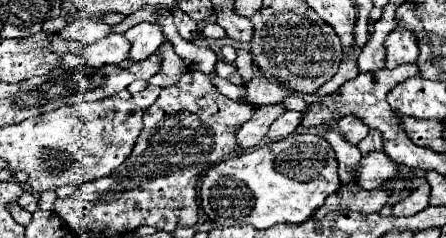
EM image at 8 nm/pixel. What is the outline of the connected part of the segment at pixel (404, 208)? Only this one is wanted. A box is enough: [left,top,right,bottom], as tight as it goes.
[394,183,430,217]

